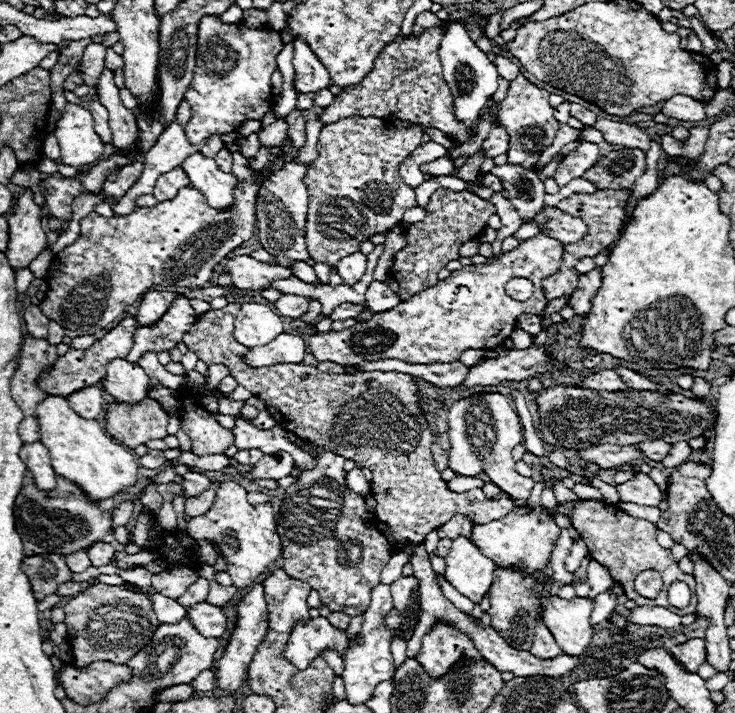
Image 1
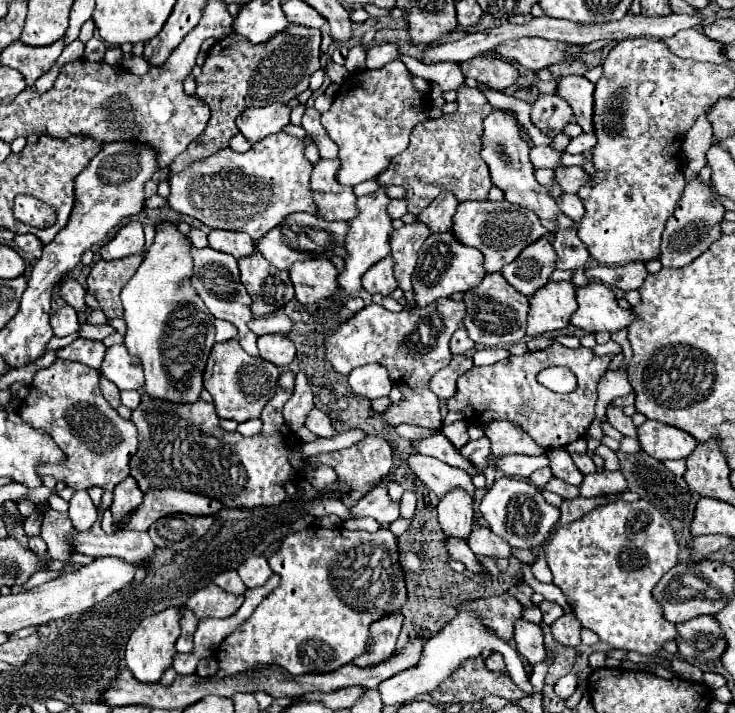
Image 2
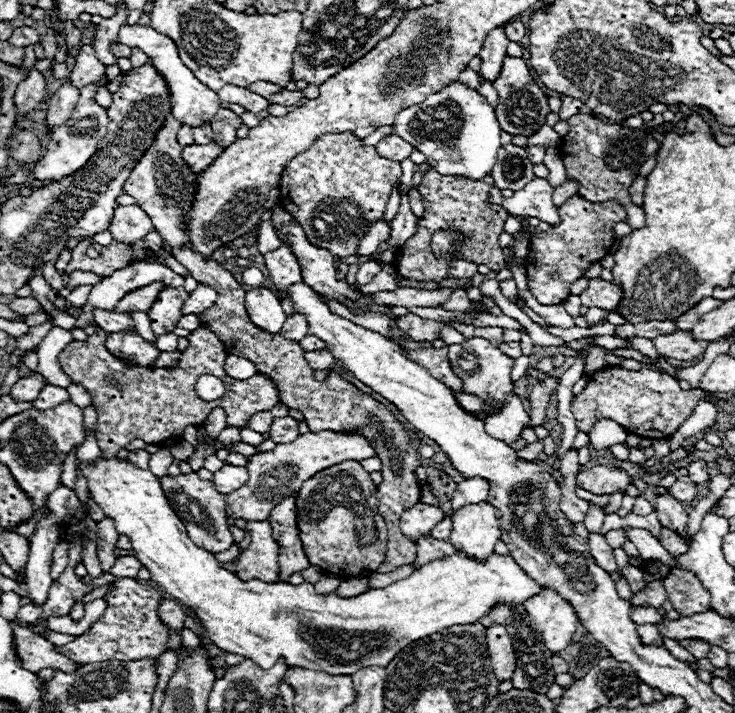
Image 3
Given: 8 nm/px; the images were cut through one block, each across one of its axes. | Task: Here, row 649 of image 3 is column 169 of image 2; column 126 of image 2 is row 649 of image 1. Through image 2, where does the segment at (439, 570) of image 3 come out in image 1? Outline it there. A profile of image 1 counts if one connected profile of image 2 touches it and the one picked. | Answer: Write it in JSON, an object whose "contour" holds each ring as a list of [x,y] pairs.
{"contour":[[[318,616],[294,626],[284,648],[284,656],[300,670],[306,670],[316,656],[322,656],[324,650],[334,650],[344,656],[348,648],[362,642],[360,634],[348,638],[348,630],[338,630],[324,616]]]}

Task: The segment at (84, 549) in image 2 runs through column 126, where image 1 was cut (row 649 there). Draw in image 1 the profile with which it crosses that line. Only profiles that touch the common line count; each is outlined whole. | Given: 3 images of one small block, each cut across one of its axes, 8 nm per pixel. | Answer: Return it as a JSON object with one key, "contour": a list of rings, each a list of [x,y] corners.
{"contour":[[[538,618],[536,620],[536,628],[534,628],[534,644],[530,648],[530,652],[536,656],[536,658],[542,658],[542,660],[550,660],[550,658],[556,658],[556,656],[562,656],[562,648],[556,644],[556,640],[552,638],[550,630],[546,628],[546,624]]]}

